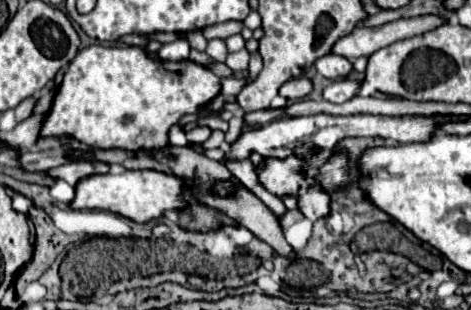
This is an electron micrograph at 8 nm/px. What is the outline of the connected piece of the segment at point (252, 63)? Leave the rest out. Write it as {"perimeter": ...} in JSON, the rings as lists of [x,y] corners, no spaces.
{"perimeter":[[[258,51],[254,52],[250,56],[248,66],[248,78],[247,83],[251,83],[257,78],[261,69],[263,68],[263,61]]]}

